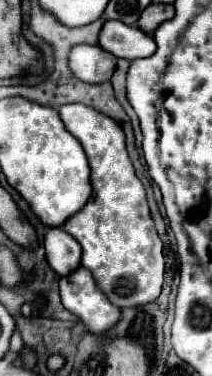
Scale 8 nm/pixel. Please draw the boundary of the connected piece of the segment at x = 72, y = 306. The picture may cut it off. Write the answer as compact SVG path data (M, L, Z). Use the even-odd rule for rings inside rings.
M85 267L61 277L59 289L63 307L77 315L89 333L101 335L119 323L121 309L95 287L95 281Z

